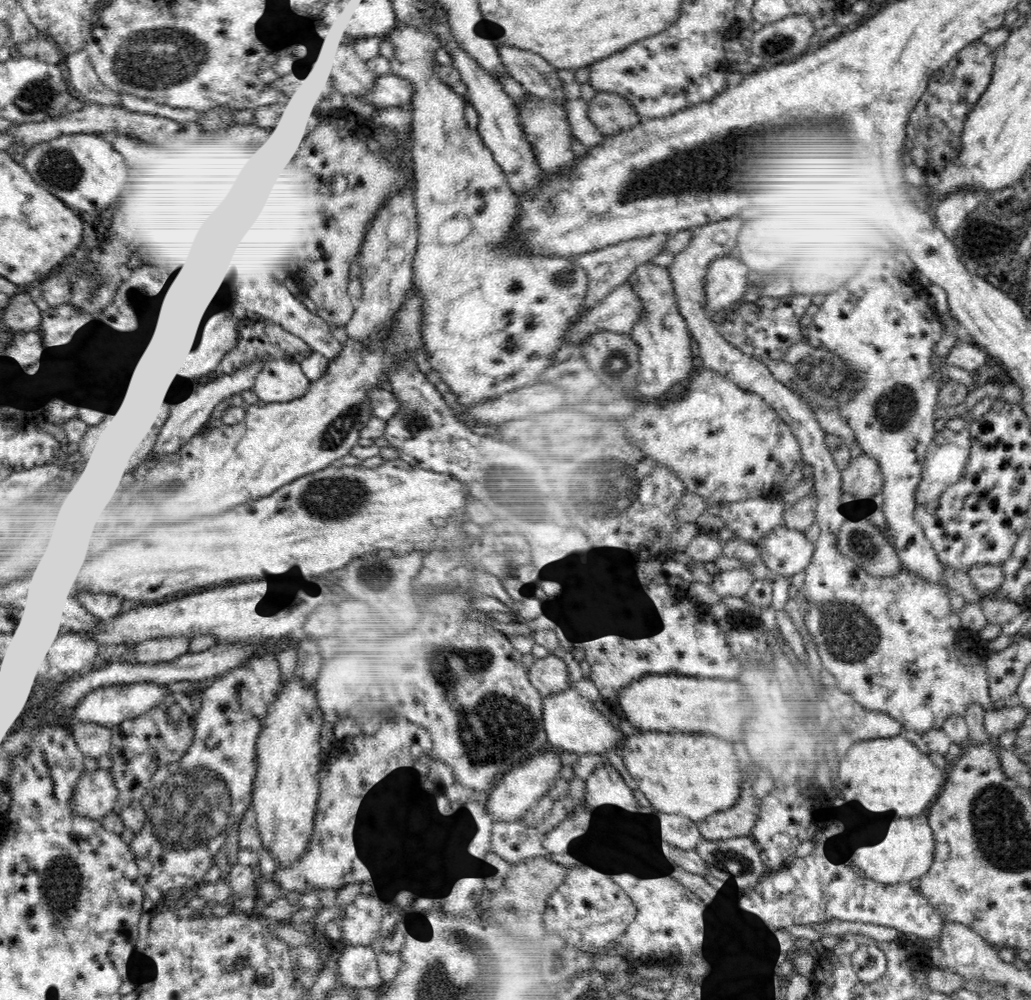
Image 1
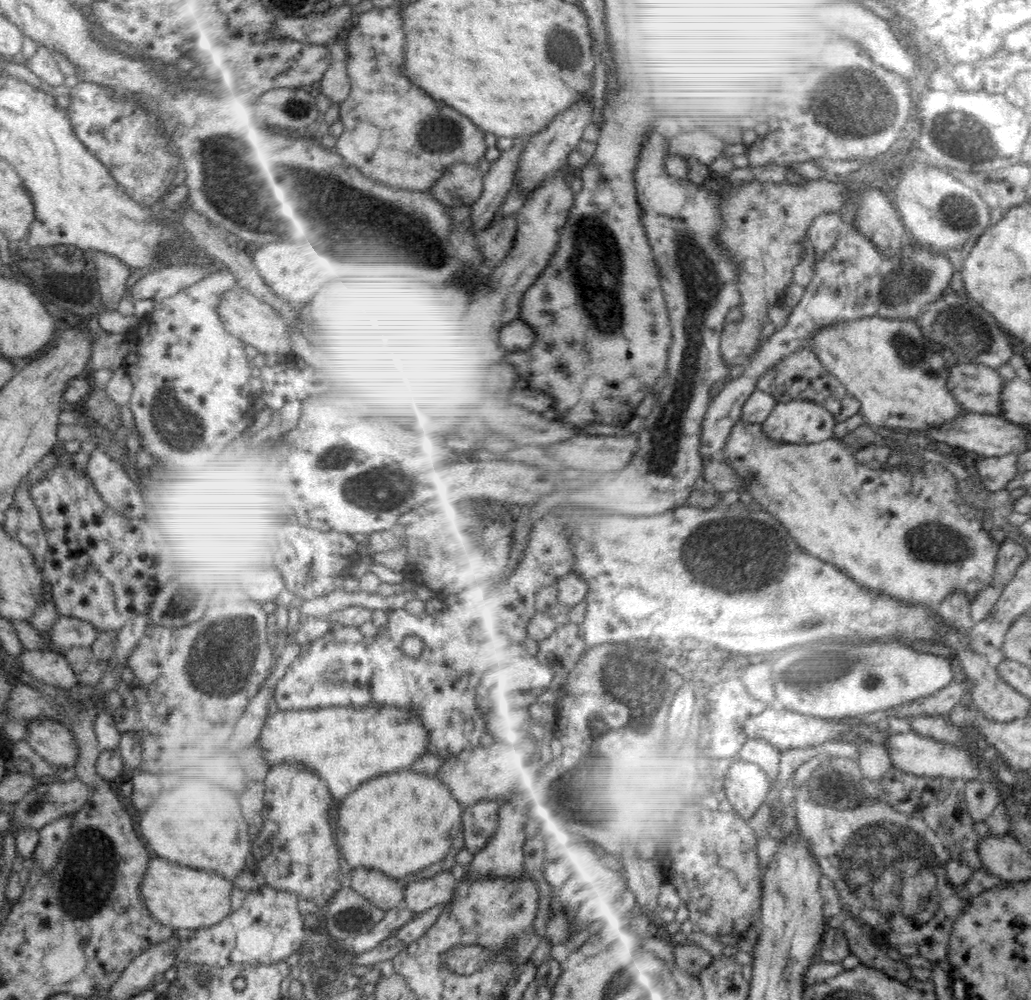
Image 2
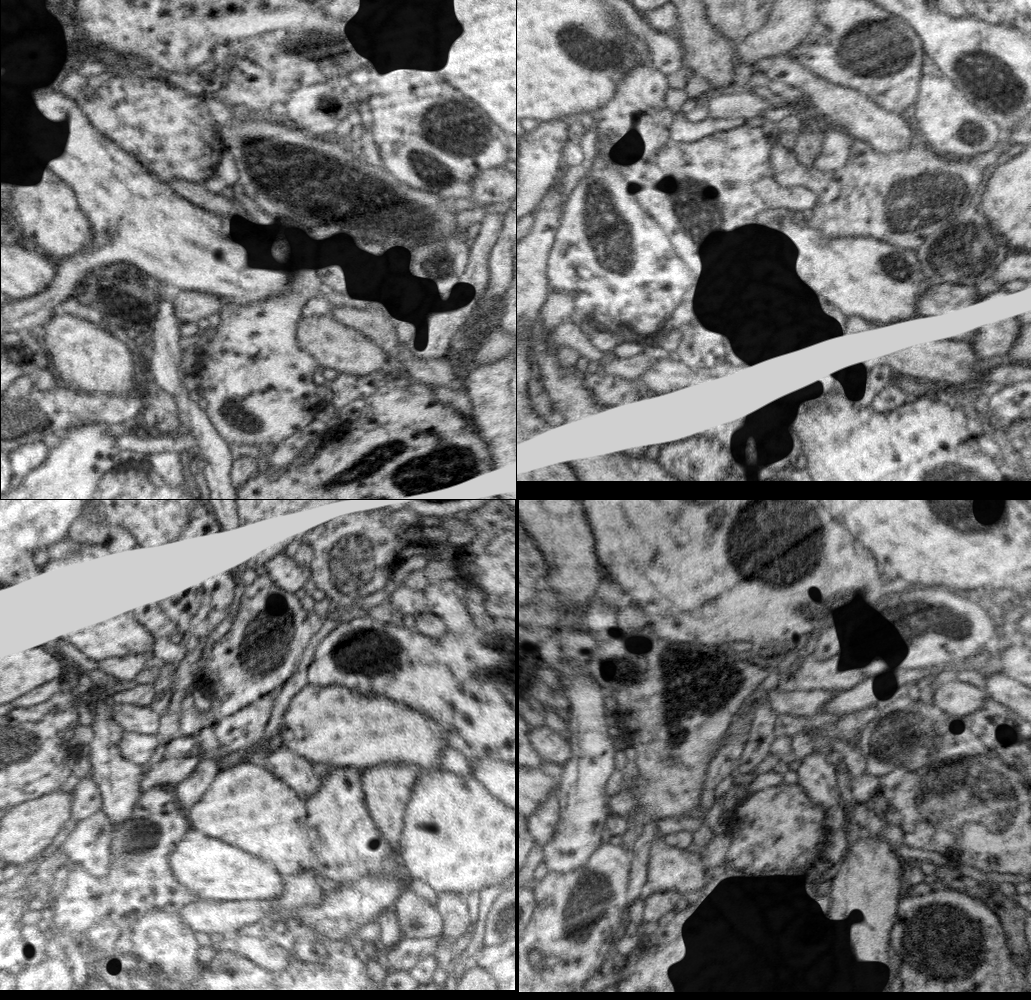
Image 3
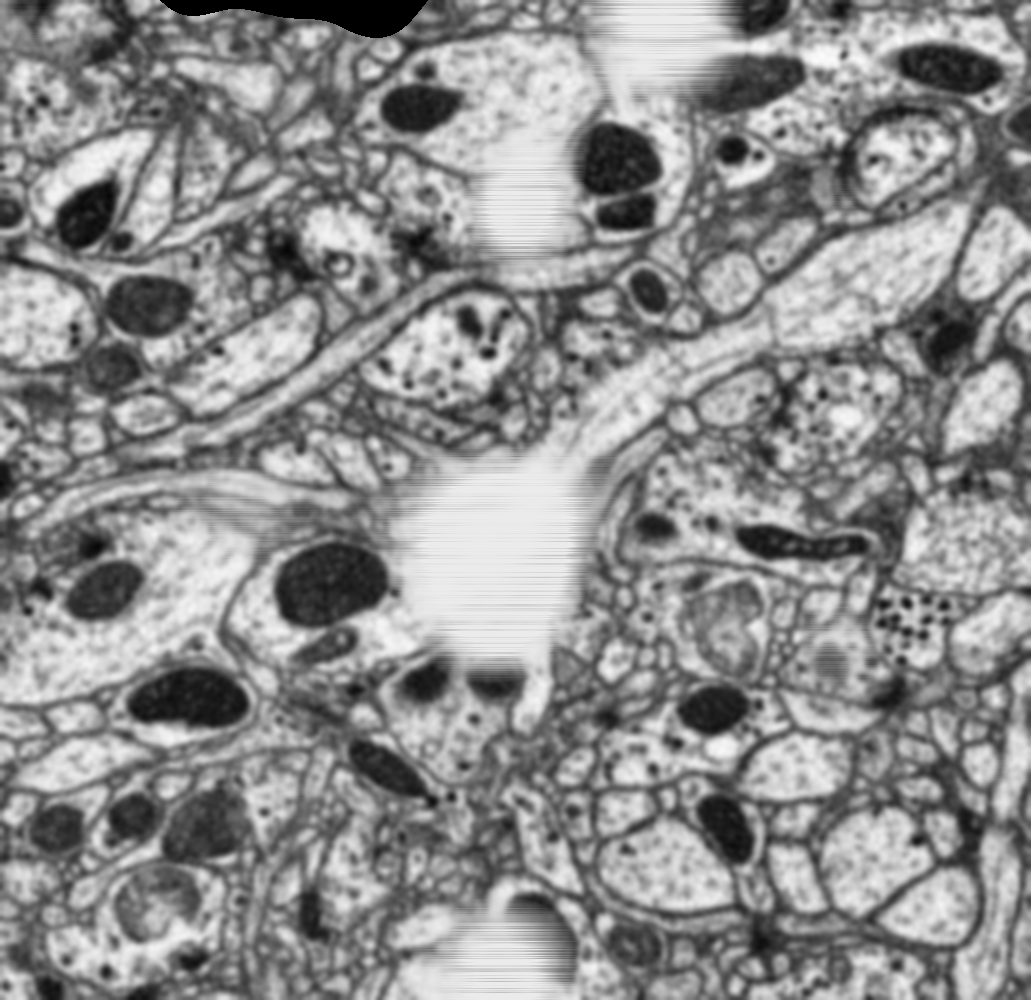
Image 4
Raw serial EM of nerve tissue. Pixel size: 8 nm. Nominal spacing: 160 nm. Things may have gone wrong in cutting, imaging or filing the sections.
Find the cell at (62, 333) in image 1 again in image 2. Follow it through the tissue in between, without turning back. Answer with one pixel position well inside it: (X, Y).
(977, 388)

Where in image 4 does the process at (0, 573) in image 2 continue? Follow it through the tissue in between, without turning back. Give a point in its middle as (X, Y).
(976, 644)

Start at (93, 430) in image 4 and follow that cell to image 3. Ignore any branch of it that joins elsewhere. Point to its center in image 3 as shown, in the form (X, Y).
(997, 331)

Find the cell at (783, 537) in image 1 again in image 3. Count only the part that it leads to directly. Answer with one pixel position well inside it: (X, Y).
(279, 568)

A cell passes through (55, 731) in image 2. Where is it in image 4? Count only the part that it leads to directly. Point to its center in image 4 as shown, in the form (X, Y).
(980, 763)

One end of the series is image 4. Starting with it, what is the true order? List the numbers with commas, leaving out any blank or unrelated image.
4, 3, 2, 1

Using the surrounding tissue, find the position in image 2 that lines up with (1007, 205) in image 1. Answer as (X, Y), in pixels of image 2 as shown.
(49, 247)

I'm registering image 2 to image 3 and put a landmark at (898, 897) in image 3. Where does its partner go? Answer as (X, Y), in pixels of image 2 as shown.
(817, 964)

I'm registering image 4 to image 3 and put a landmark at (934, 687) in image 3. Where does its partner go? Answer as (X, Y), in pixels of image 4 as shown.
(178, 775)

